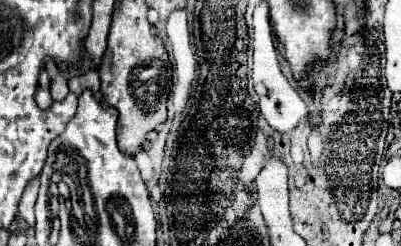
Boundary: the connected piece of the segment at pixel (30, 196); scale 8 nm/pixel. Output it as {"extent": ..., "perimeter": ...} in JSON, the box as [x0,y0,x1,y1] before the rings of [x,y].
{"extent":[20,179,38,227],"perimeter":[[[34,179],[28,189],[22,195],[20,201],[20,219],[26,221],[28,227],[34,227],[36,219],[34,219],[34,203],[36,203],[36,195],[38,195],[38,179]]]}

